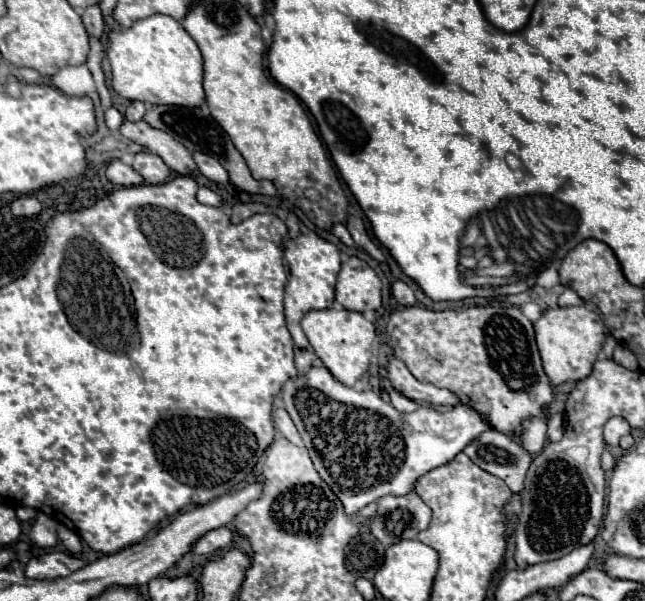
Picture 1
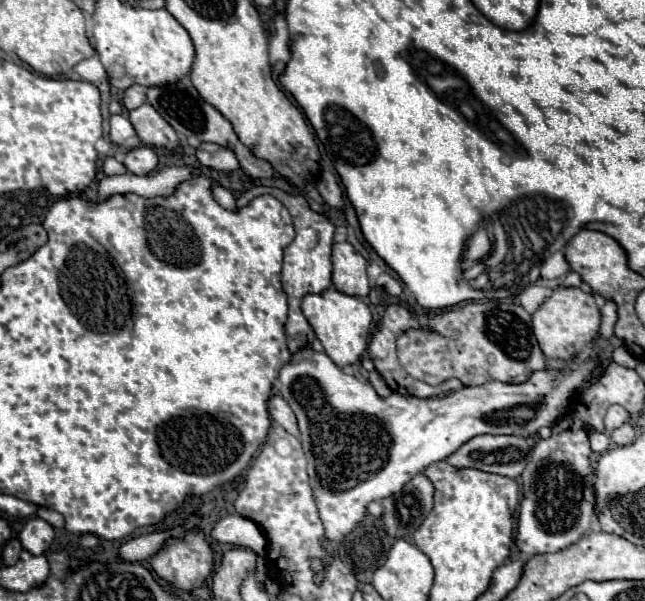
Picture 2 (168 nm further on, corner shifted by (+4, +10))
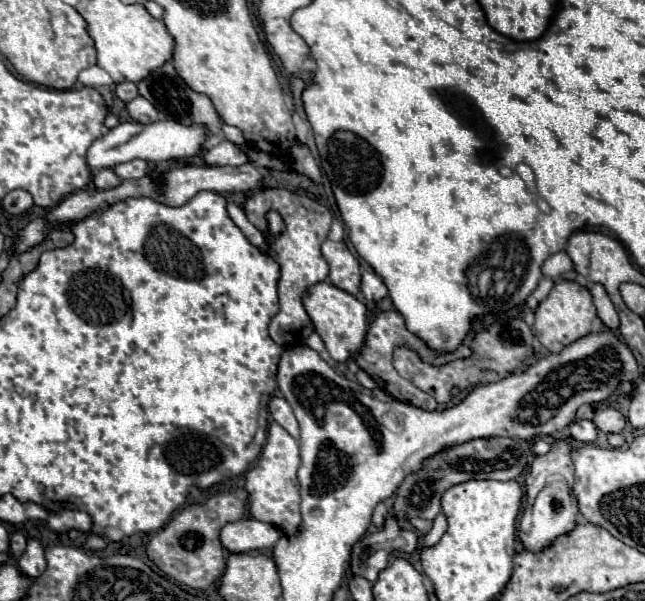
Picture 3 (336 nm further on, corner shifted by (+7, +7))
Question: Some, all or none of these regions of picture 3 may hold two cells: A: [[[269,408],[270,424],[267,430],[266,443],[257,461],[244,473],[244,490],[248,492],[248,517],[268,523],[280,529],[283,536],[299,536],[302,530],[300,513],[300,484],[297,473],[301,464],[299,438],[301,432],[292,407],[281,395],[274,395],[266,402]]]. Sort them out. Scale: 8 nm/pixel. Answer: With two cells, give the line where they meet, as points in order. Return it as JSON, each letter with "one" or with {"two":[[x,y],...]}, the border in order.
{"A":{"two":[[270,421],[277,422],[297,441]]}}

